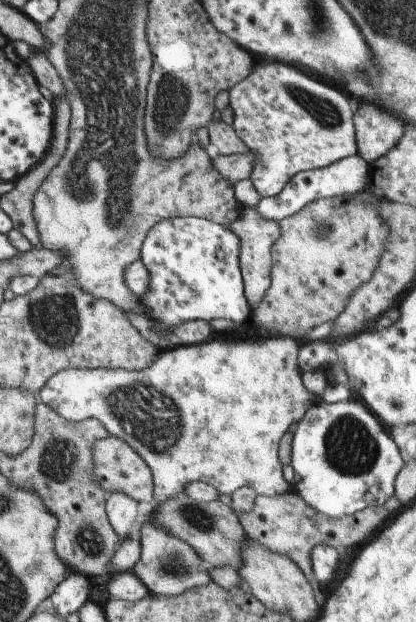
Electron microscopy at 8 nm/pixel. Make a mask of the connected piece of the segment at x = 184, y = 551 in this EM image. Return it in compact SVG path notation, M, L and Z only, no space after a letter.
M149 511L141 523L141 555L132 571L141 579L151 594L175 597L189 589L209 585L212 582L211 575L207 573L209 567L197 555L197 551L193 551L193 547L187 545L183 539L177 539L175 535L155 525L153 511Z

